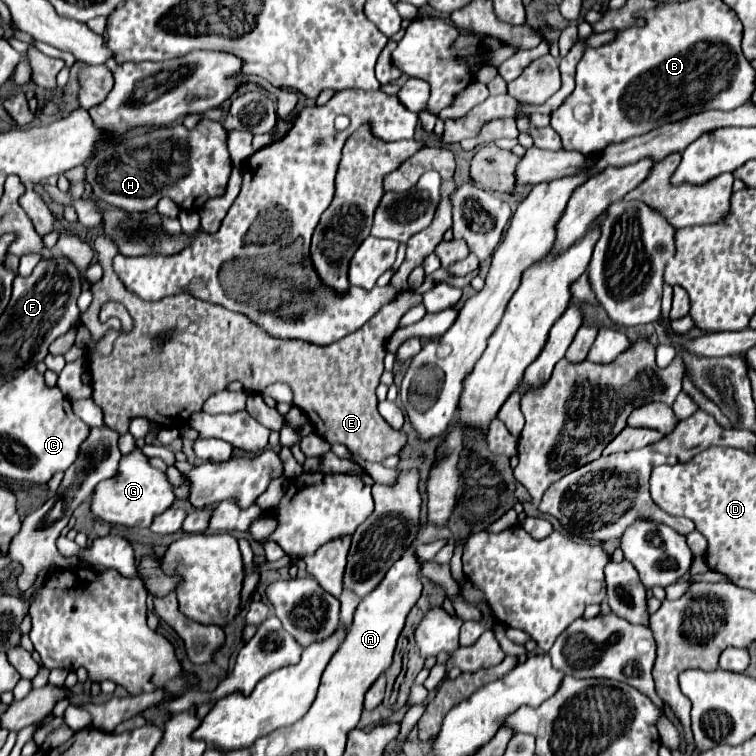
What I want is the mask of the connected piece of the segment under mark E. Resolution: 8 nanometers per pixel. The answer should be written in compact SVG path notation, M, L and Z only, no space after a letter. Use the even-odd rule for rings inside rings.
M100 235L94 241L94 251L96 251L98 263L104 269L104 275L98 283L94 283L90 287L94 299L88 307L88 311L82 315L82 323L90 329L94 339L102 337L108 331L108 327L114 327L114 321L100 323L100 319L98 319L100 307L108 301L122 303L134 319L134 329L128 335L120 335L116 339L114 351L108 357L102 357L96 353L90 353L90 357L88 357L88 367L92 371L92 401L104 411L104 423L108 427L116 429L118 433L126 433L130 417L146 417L148 421L154 421L162 427L180 427L180 425L188 423L192 413L202 409L204 401L210 395L224 391L232 381L240 381L246 389L250 389L254 393L260 393L268 385L282 381L292 387L294 403L308 415L316 433L322 435L328 443L346 445L354 455L362 457L364 461L376 461L376 463L380 463L388 455L396 455L404 447L406 435L402 431L394 431L392 427L388 427L376 409L376 405L378 405L376 387L378 387L380 375L384 371L386 341L396 331L402 315L408 309L422 303L420 293L416 293L412 289L398 293L362 329L354 331L352 335L348 335L332 345L320 347L320 345L314 345L314 343L302 341L302 339L270 337L258 325L254 325L252 319L248 319L246 315L232 313L220 305L200 301L188 293L178 293L178 295L166 297L164 301L146 303L146 301L138 299L136 295L132 295L130 291L126 291L126 287L122 285L122 281L116 277L116 273L112 269L112 257L118 255L118 245L114 245L114 241L110 237ZM166 333L170 333L170 337L166 337L162 343L158 343L158 337L166 335Z

